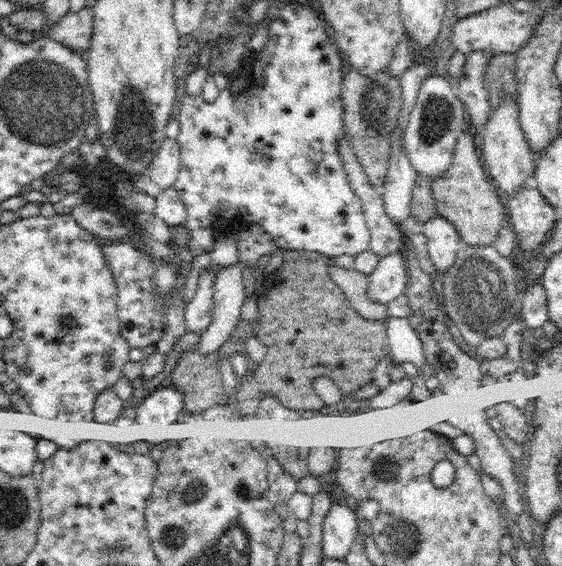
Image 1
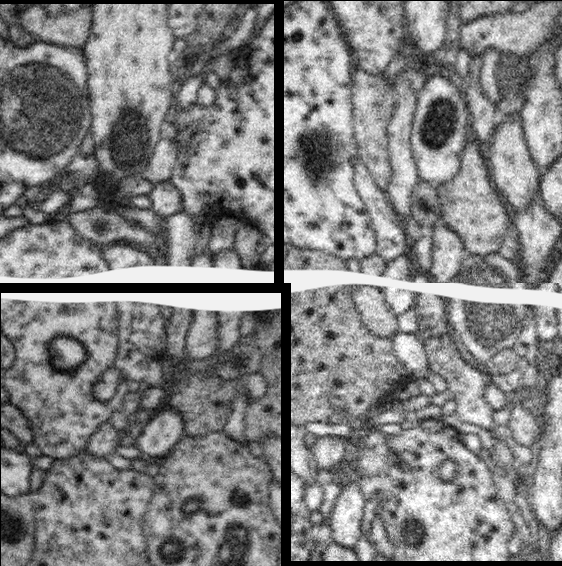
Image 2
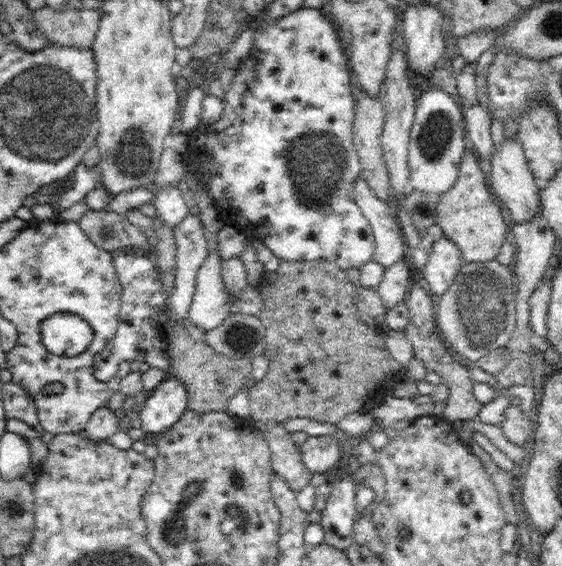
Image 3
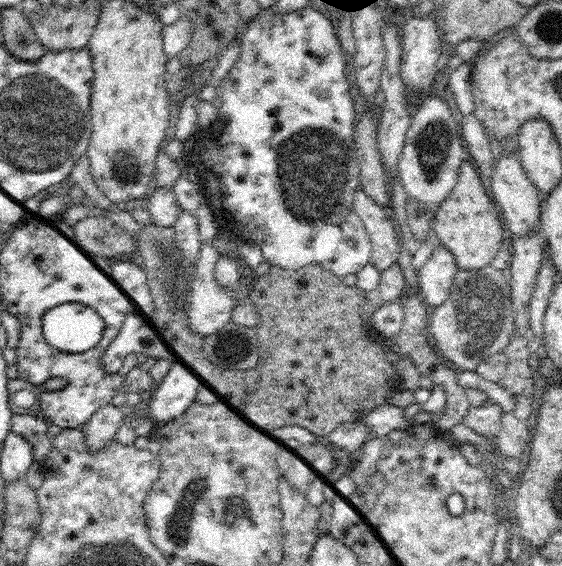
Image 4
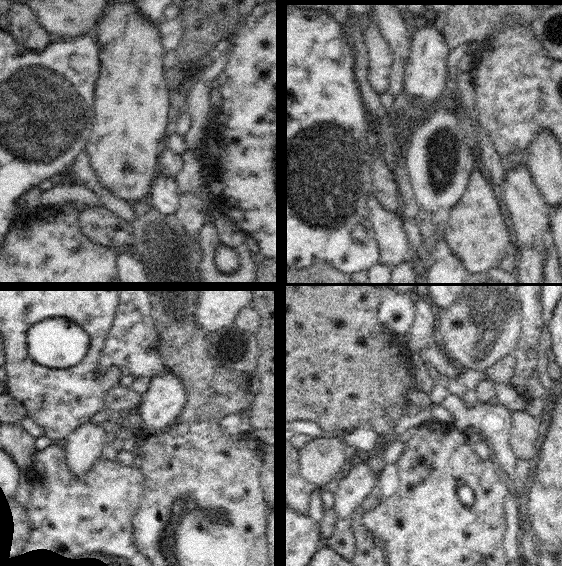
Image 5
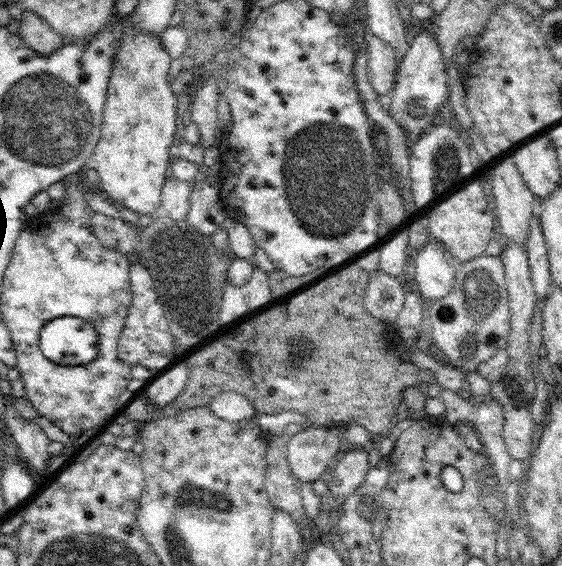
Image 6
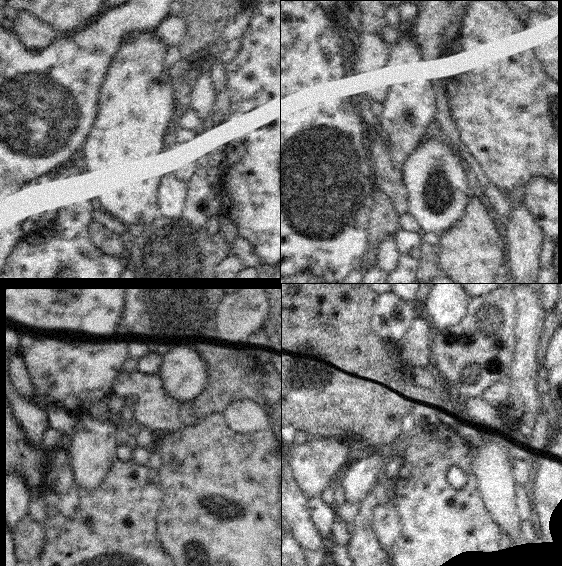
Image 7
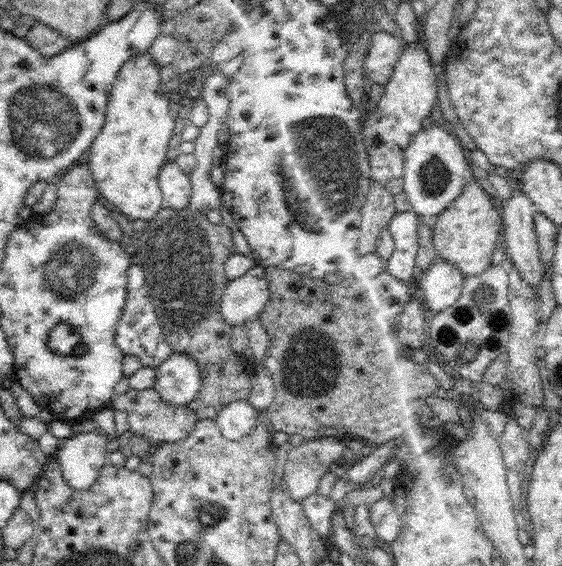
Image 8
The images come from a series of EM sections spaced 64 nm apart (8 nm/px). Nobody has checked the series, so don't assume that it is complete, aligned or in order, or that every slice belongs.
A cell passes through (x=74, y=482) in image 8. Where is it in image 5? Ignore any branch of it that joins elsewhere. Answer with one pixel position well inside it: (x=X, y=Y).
(x=85, y=446)

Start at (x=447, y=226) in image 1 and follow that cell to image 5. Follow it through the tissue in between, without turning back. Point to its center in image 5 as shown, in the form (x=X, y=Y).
(x=446, y=278)

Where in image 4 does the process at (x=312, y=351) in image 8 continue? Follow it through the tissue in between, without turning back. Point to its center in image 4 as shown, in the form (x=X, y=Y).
(x=317, y=367)

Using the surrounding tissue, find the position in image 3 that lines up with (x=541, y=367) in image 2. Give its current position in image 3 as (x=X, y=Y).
(x=532, y=363)

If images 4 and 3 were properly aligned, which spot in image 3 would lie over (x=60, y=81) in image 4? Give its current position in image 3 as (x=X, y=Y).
(x=68, y=73)

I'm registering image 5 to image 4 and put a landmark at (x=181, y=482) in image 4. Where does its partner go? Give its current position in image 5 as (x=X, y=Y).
(x=168, y=495)

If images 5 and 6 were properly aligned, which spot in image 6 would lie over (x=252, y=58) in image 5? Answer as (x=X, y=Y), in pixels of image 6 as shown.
(x=260, y=63)

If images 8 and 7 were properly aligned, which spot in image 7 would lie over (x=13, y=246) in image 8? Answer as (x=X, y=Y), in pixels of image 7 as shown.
(x=9, y=259)

